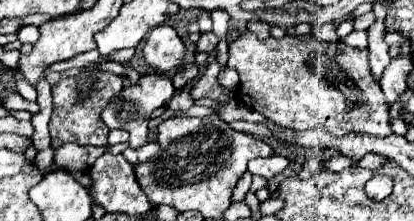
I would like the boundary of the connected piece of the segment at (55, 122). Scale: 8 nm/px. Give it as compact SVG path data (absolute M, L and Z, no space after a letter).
M99 71L95 75L95 85L87 97L78 97L78 81L80 77L67 77L59 81L59 85L52 87L53 111L49 121L51 147L57 149L65 143L79 143L79 145L107 145L109 127L101 121L99 113L107 107L111 97L121 91L121 77L113 73Z

